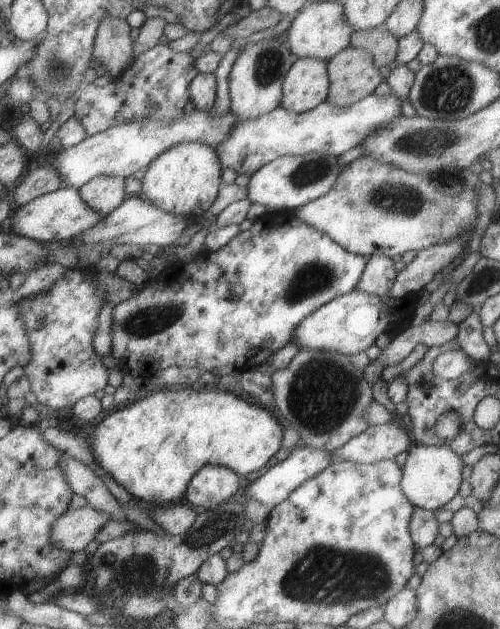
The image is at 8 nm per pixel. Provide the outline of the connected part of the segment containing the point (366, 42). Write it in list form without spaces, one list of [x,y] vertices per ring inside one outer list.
[[[386,23],[371,30],[353,31],[350,46],[369,52],[378,69],[383,66],[389,67],[398,54],[398,38],[387,30]]]

